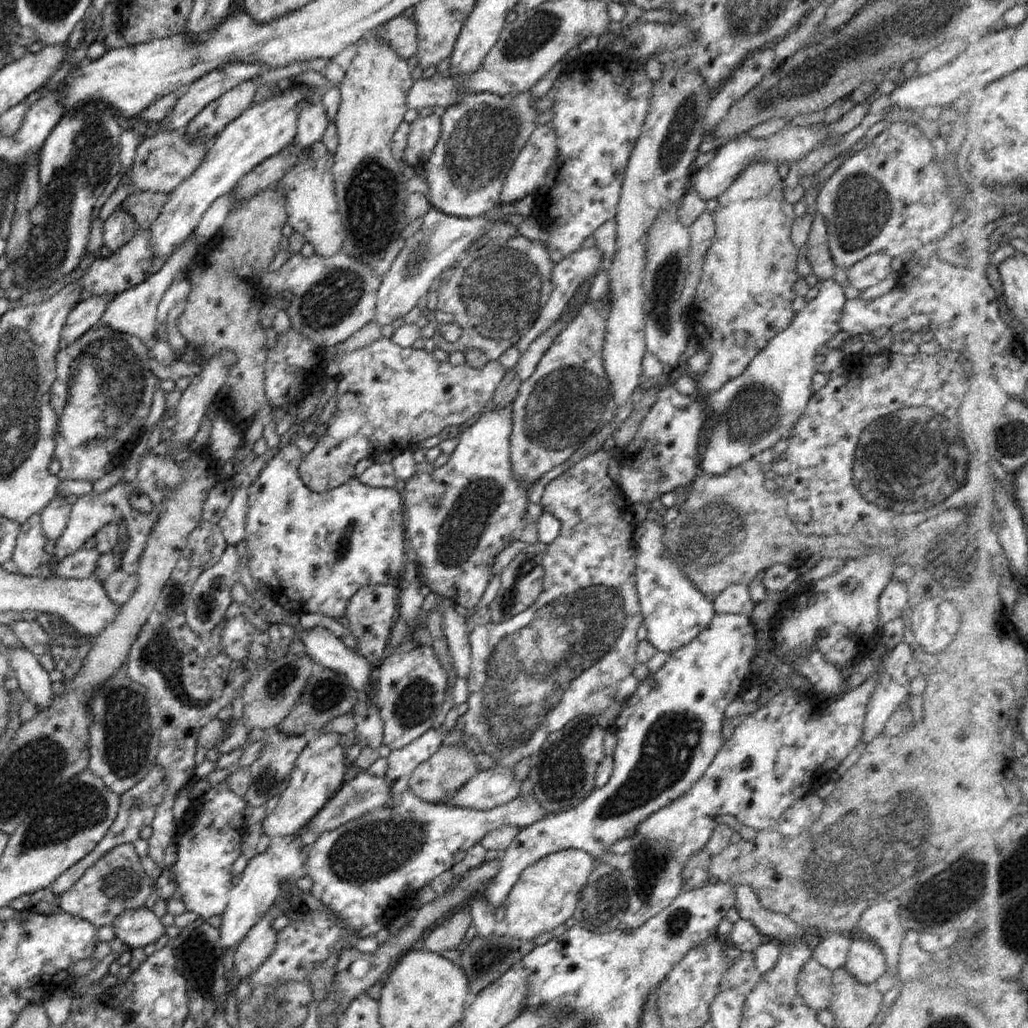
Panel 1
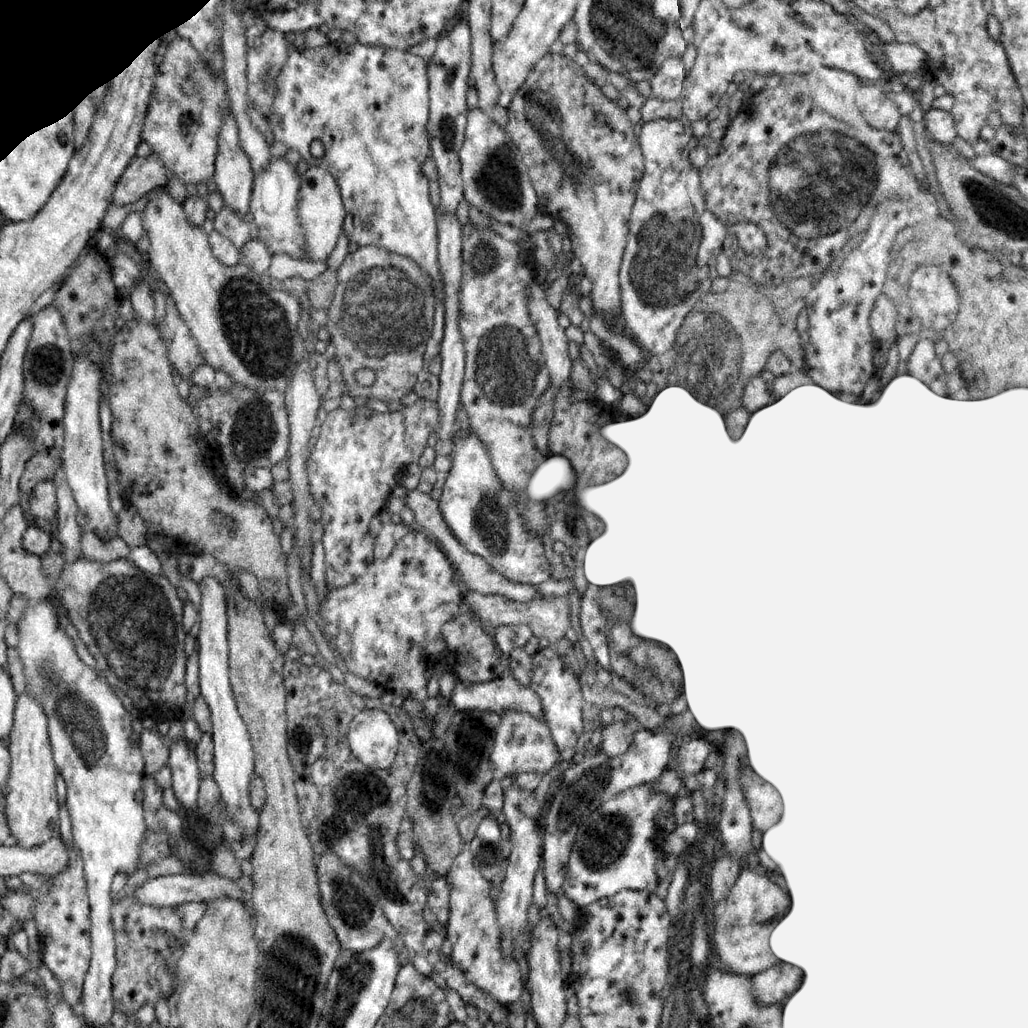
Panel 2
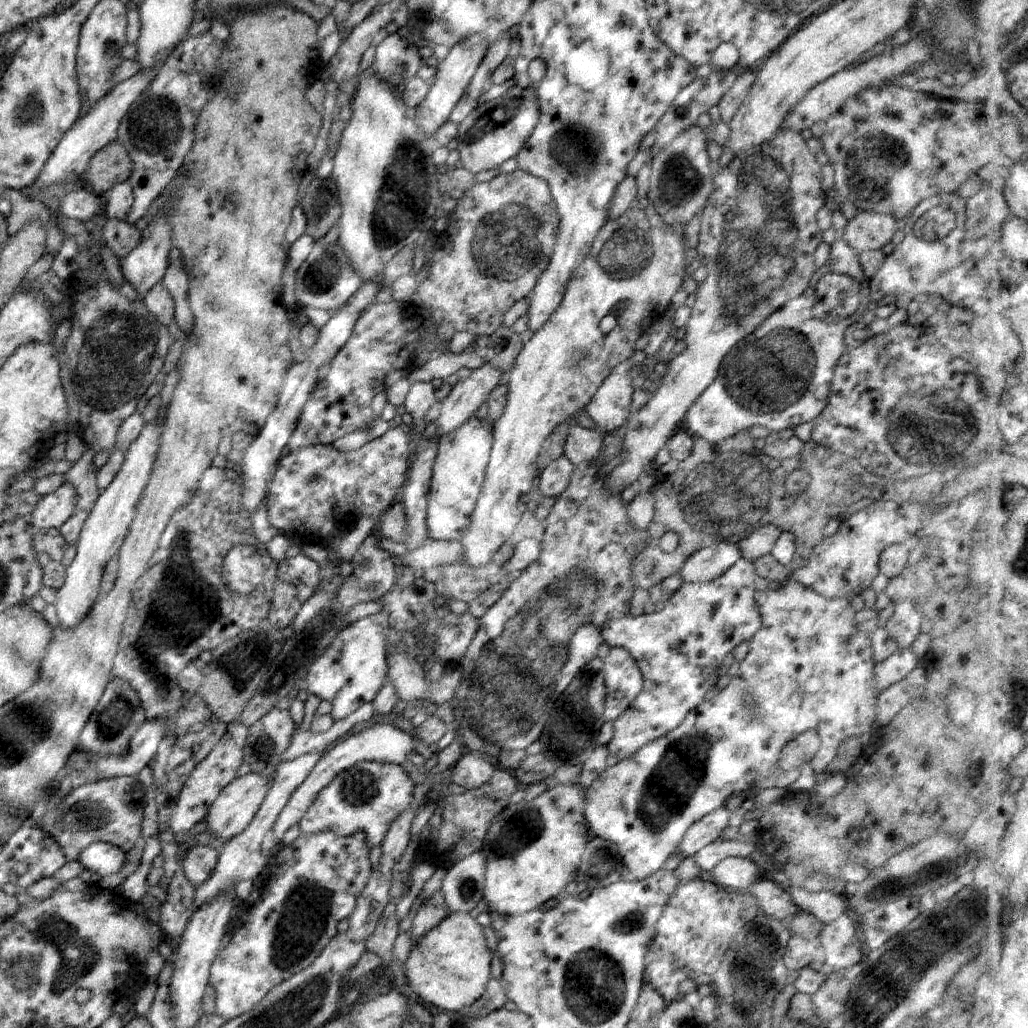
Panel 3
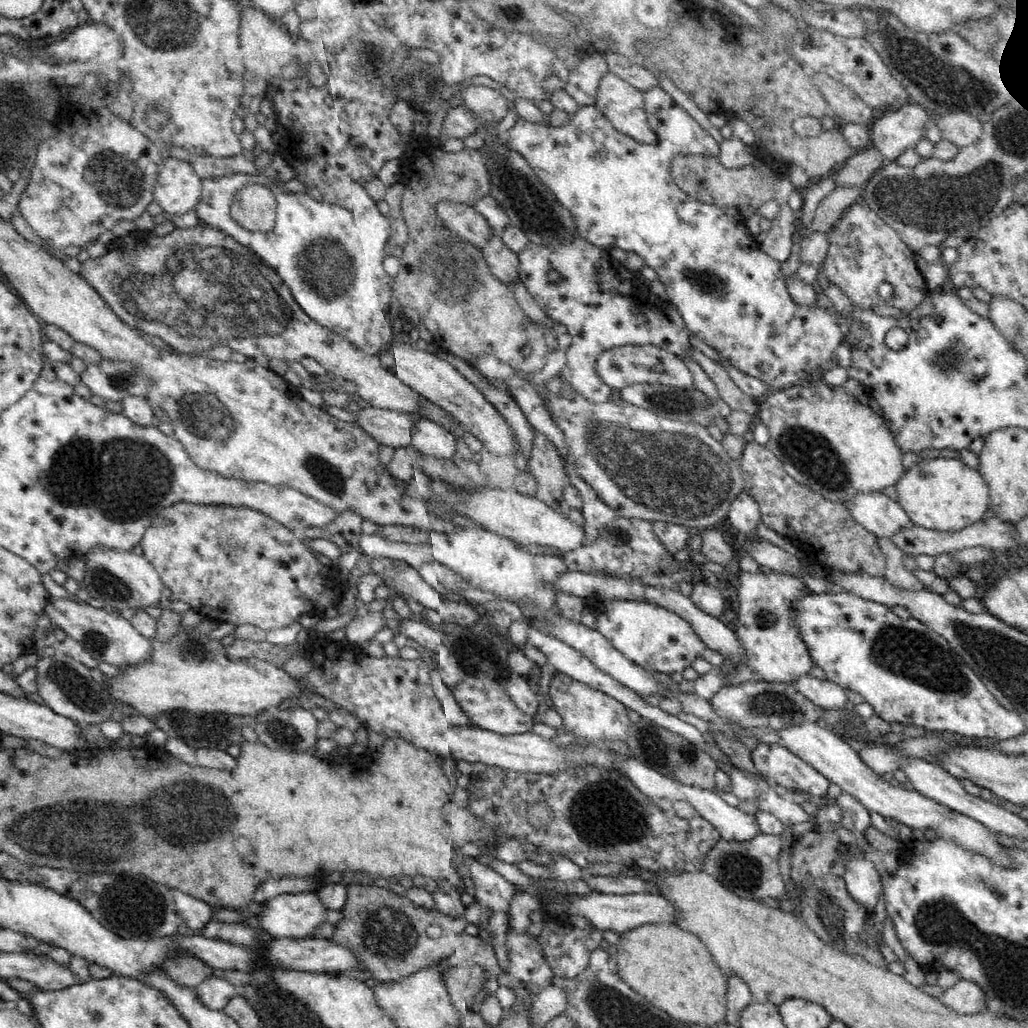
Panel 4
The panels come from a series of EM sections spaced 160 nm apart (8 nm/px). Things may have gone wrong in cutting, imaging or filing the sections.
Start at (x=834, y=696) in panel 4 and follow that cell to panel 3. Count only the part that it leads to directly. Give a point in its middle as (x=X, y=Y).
(x=381, y=743)

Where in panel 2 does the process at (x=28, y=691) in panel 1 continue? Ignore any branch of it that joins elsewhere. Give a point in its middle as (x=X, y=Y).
(x=205, y=887)

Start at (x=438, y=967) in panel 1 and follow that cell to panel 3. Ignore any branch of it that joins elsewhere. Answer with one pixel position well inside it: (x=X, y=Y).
(x=450, y=968)

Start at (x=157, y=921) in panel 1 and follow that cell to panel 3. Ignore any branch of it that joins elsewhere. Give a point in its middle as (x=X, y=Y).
(x=104, y=859)

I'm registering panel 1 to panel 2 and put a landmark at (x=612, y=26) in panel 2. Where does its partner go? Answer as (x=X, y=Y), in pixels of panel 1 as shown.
(x=849, y=196)

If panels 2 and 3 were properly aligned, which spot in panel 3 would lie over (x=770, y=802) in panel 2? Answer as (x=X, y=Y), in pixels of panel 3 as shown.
(x=520, y=866)

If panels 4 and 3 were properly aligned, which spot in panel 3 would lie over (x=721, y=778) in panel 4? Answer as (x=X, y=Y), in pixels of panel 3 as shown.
(x=199, y=723)

